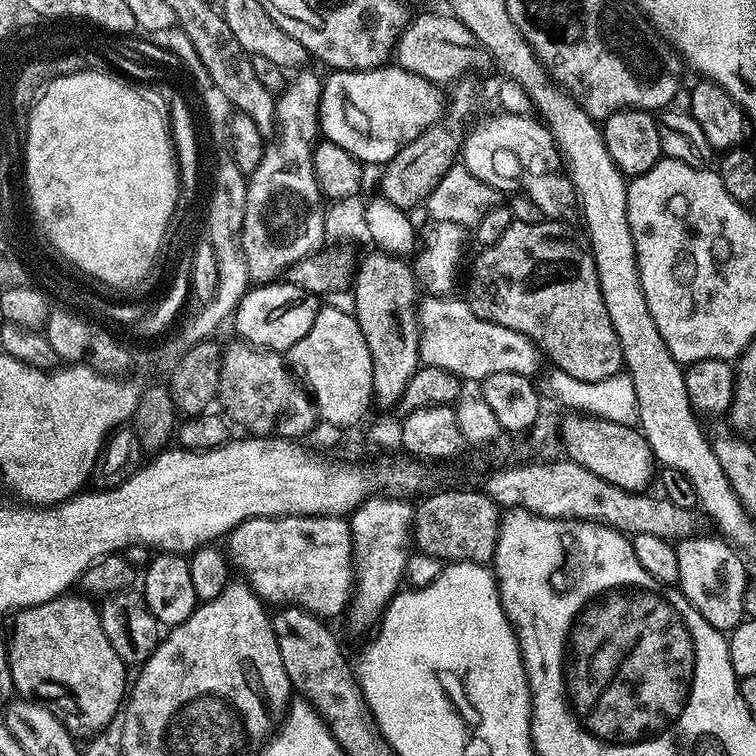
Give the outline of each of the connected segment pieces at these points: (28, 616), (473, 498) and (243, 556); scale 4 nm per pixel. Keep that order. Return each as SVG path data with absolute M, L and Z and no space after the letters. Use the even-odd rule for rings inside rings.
M72 595L15 613L12 633L6 637L8 665L12 687L23 699L46 705L69 732L88 738L103 733L104 727L121 715L126 700L126 665L114 654L114 646L102 630L99 607Z
M449 488L442 492L433 492L425 495L424 500L419 505L418 503L414 508L414 544L417 549L426 554L430 554L434 558L445 562L451 562L453 564L482 564L485 566L491 565L496 559L496 547L498 546L498 540L500 538L500 521L502 519L501 509L497 504L490 499L490 497L482 490L476 490L476 492L468 492L464 488Z
M249 516L247 520L244 520L242 523L239 524L238 527L233 528L230 533L230 541L232 540L232 552L231 555L234 557L236 555L236 560L238 563L244 567L244 574L243 576L246 579L246 582L250 585L251 588L254 589L256 595L260 597L261 600L267 602L269 605L272 606L295 606L298 608L305 608L307 612L313 612L316 616L321 618L329 618L328 616L336 616L339 614L340 611L343 610L344 607L349 607L350 601L353 599L354 596L354 585L356 582L356 565L354 563L354 555L352 553L352 525L349 523L344 516Z

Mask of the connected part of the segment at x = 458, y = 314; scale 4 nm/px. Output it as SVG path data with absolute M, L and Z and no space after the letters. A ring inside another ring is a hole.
M425 295L420 313L420 363L430 368L441 368L459 376L461 381L482 382L492 374L522 374L535 377L540 368L542 353L536 343L518 330L498 326L478 318L470 310L467 299L450 300L447 295Z

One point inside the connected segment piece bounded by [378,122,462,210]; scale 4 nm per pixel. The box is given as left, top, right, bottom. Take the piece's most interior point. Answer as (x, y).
(409, 178)

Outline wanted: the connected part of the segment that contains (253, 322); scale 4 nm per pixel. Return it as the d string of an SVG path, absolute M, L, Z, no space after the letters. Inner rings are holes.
M264 282L259 286L249 287L234 309L236 332L244 339L241 341L247 342L256 350L287 353L288 348L294 346L294 342L298 342L298 338L302 338L302 334L306 334L306 330L310 330L310 326L314 324L318 307L318 301L316 300L317 297L313 293L287 282Z

